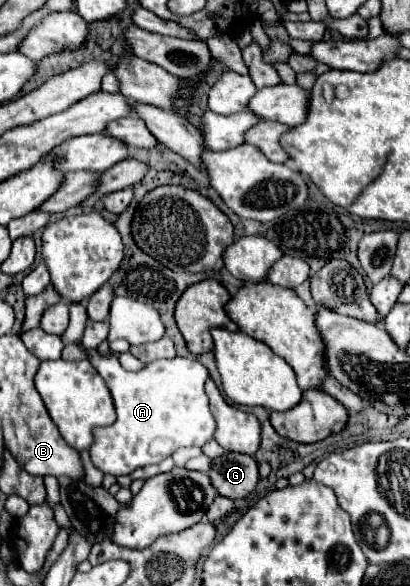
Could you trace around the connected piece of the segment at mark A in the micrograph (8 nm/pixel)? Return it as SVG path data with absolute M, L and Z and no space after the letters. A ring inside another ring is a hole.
M89 351L89 359L93 367L99 371L99 375L105 379L115 411L117 421L109 427L97 427L95 429L95 443L91 445L91 461L93 465L109 475L131 475L137 467L145 467L151 463L159 463L167 457L171 457L181 447L203 447L207 441L215 435L215 419L209 411L209 399L205 393L205 381L209 377L207 367L199 363L197 359L189 357L173 357L173 359L157 359L155 363L147 363L141 371L131 373L125 371L117 357L101 357L97 351Z

